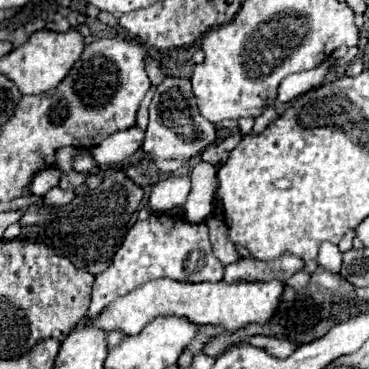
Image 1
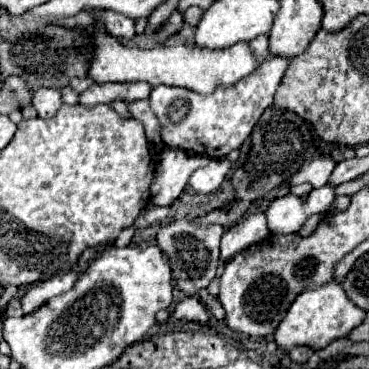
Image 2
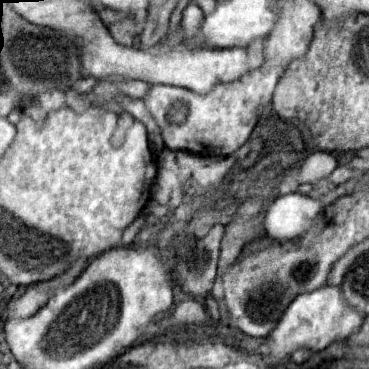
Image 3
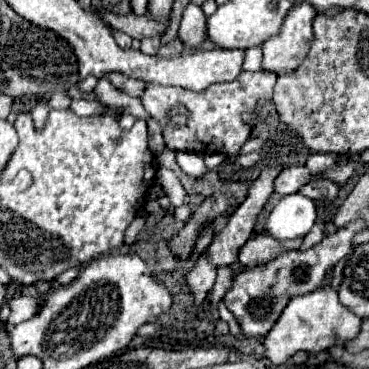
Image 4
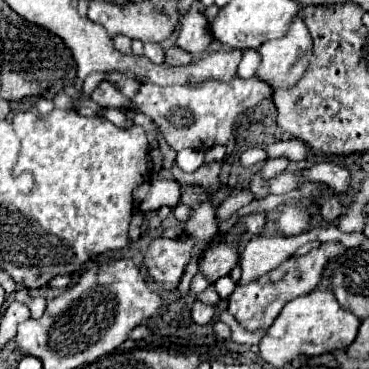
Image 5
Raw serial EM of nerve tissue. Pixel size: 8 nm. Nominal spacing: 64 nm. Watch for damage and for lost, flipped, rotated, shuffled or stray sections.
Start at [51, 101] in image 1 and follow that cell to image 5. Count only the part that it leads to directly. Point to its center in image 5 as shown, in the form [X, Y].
[256, 305]

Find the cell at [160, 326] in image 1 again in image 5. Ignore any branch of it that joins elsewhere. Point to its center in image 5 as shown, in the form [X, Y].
[247, 23]

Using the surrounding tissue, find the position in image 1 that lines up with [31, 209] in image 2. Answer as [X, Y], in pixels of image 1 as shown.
[336, 152]

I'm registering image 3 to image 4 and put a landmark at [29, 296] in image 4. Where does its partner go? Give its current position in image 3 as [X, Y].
[29, 296]

